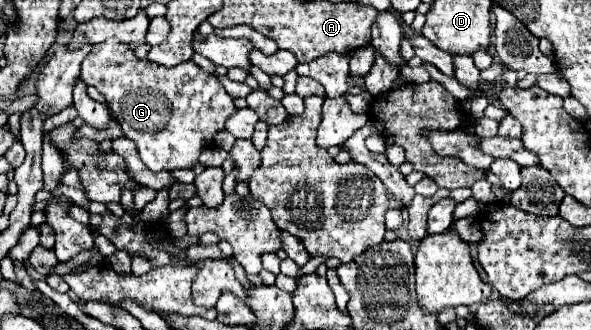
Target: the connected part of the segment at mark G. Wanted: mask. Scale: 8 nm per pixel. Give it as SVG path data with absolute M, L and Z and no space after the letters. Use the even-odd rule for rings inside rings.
M118 40L94 44L82 62L80 78L106 98L124 136L136 144L142 162L154 172L192 168L208 142L224 130L226 120L238 112L222 82L192 60L166 68L136 58L132 48Z

